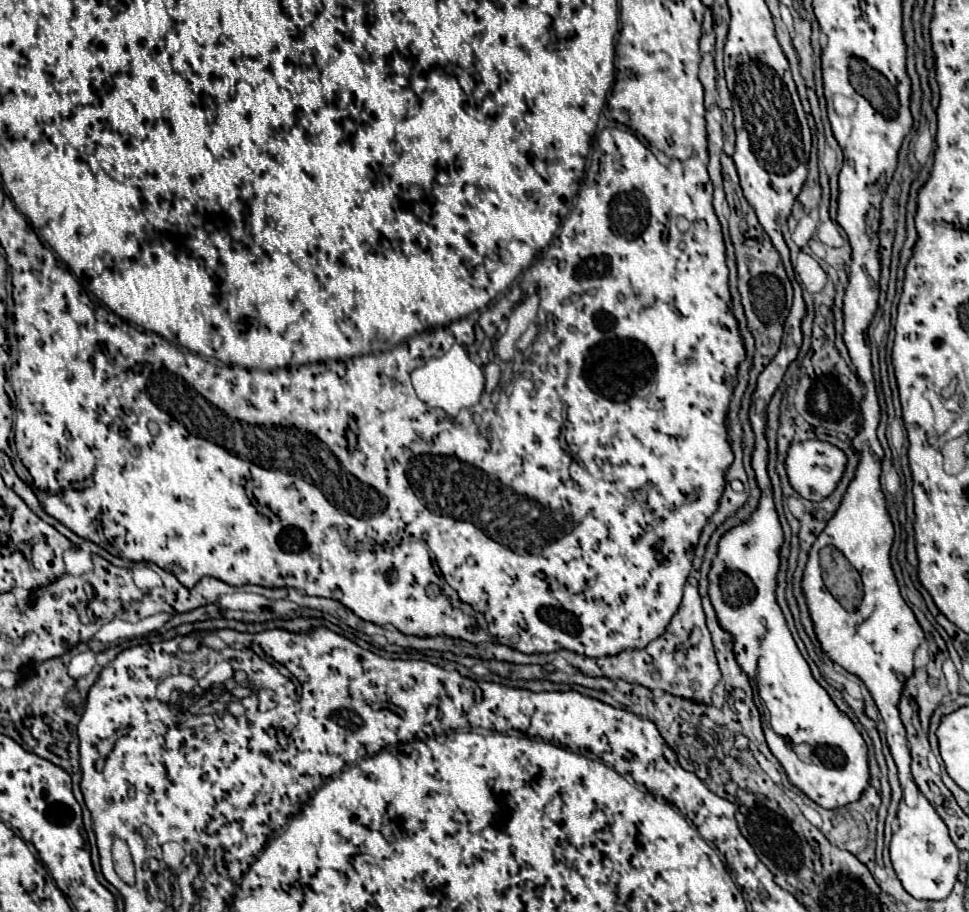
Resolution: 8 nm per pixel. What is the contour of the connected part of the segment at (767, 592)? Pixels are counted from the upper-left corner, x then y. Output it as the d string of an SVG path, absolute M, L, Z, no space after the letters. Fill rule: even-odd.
M795 282L797 298L793 298L793 308L787 318L783 334L783 350L775 356L775 362L763 370L757 380L757 390L751 404L751 426L755 430L755 452L753 468L757 474L757 484L761 488L759 508L753 512L751 520L743 526L731 528L719 542L717 556L709 572L709 598L717 612L719 624L733 636L733 650L737 662L753 680L755 704L763 712L763 732L773 756L781 762L789 780L801 788L813 802L833 810L857 802L865 788L869 786L869 764L867 764L867 744L857 732L855 724L847 714L843 714L825 688L813 678L809 664L801 656L789 628L787 620L777 604L777 572L779 572L779 548L783 544L783 530L773 504L771 480L767 474L767 404L783 380L785 370L797 358L803 342L801 322L805 318L805 302L801 296L801 286ZM785 738L795 744L811 744L811 758L801 760L787 744Z

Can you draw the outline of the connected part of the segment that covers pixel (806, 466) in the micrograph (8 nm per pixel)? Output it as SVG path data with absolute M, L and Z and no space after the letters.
M807 440L807 442L795 442L789 448L787 460L785 460L785 468L787 468L787 476L791 486L807 500L823 500L827 498L837 484L843 478L847 466L847 456L843 450L839 450L837 446L823 442L823 440Z

